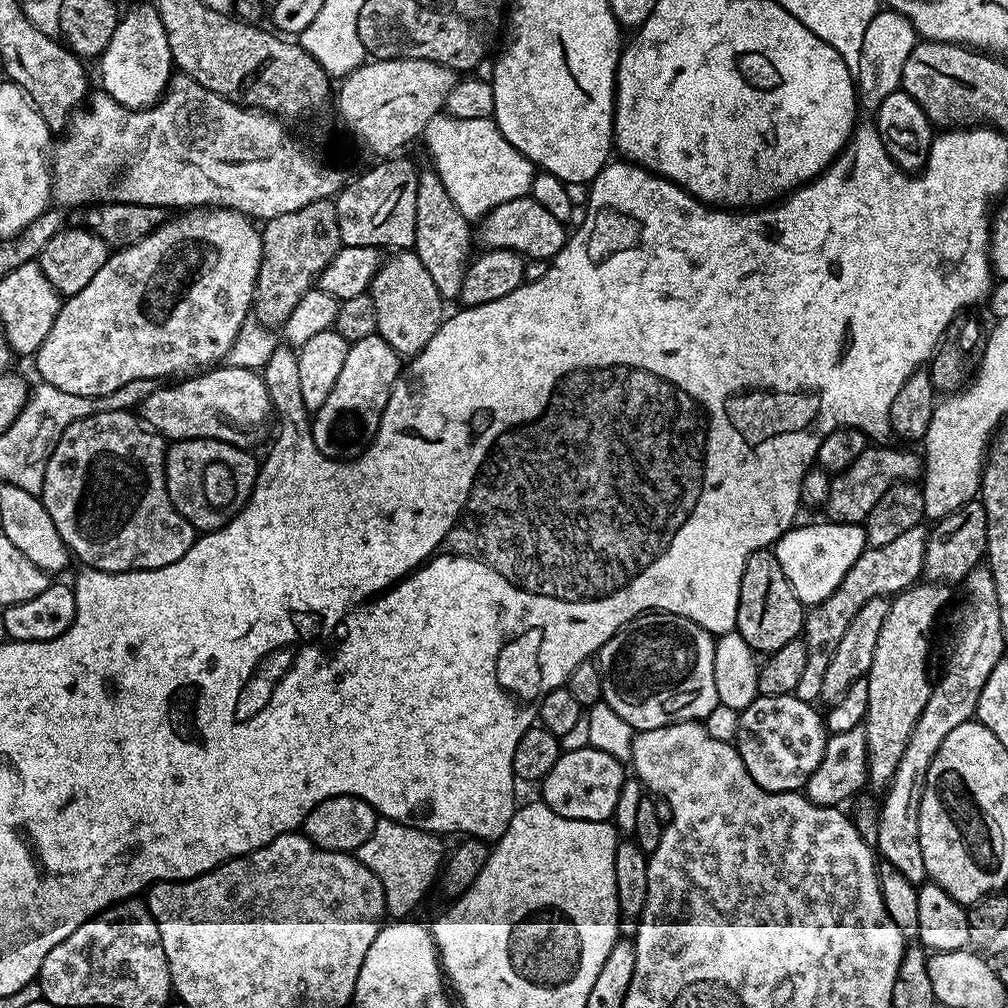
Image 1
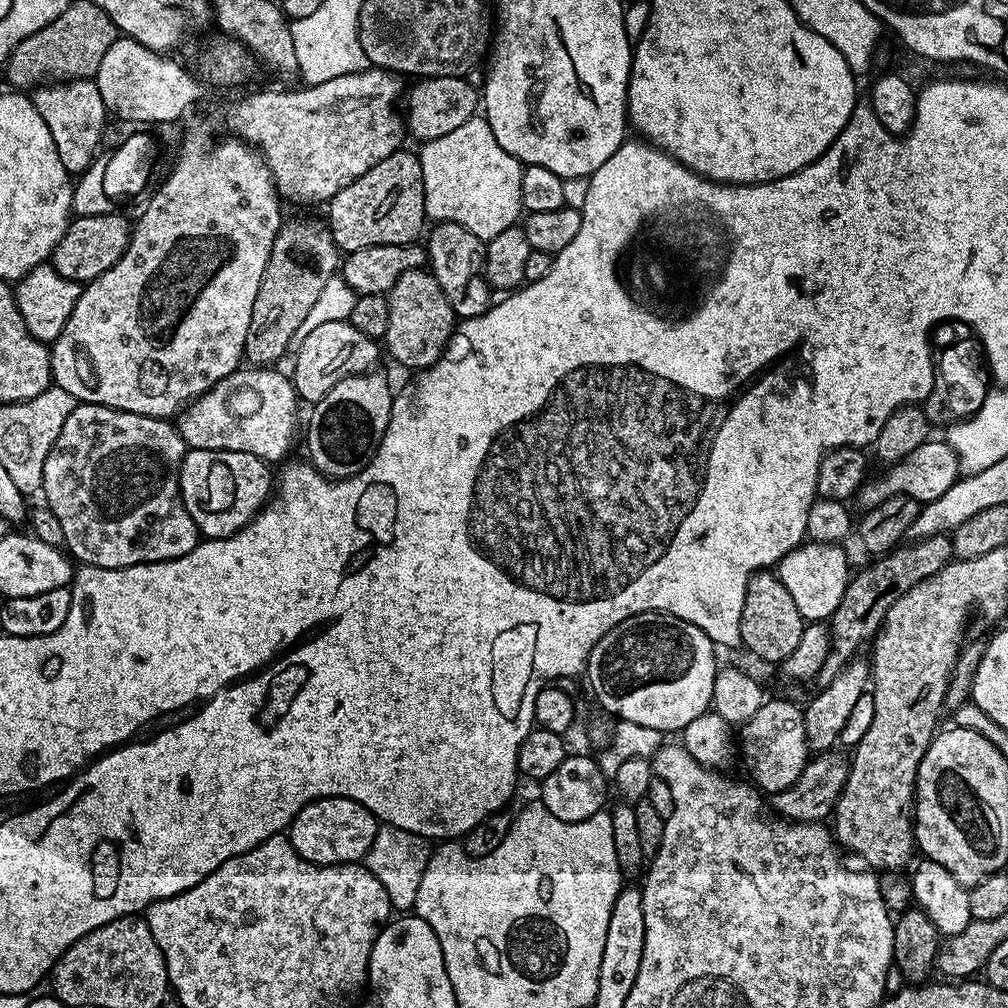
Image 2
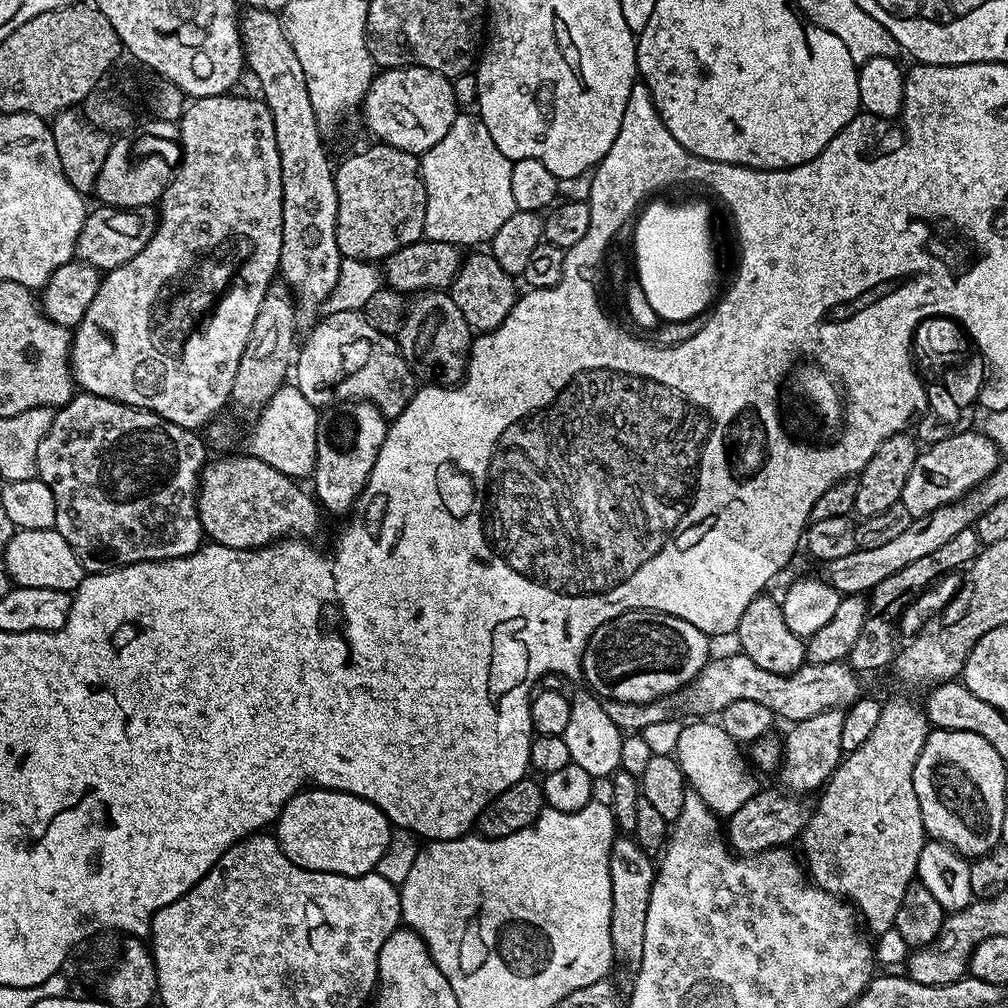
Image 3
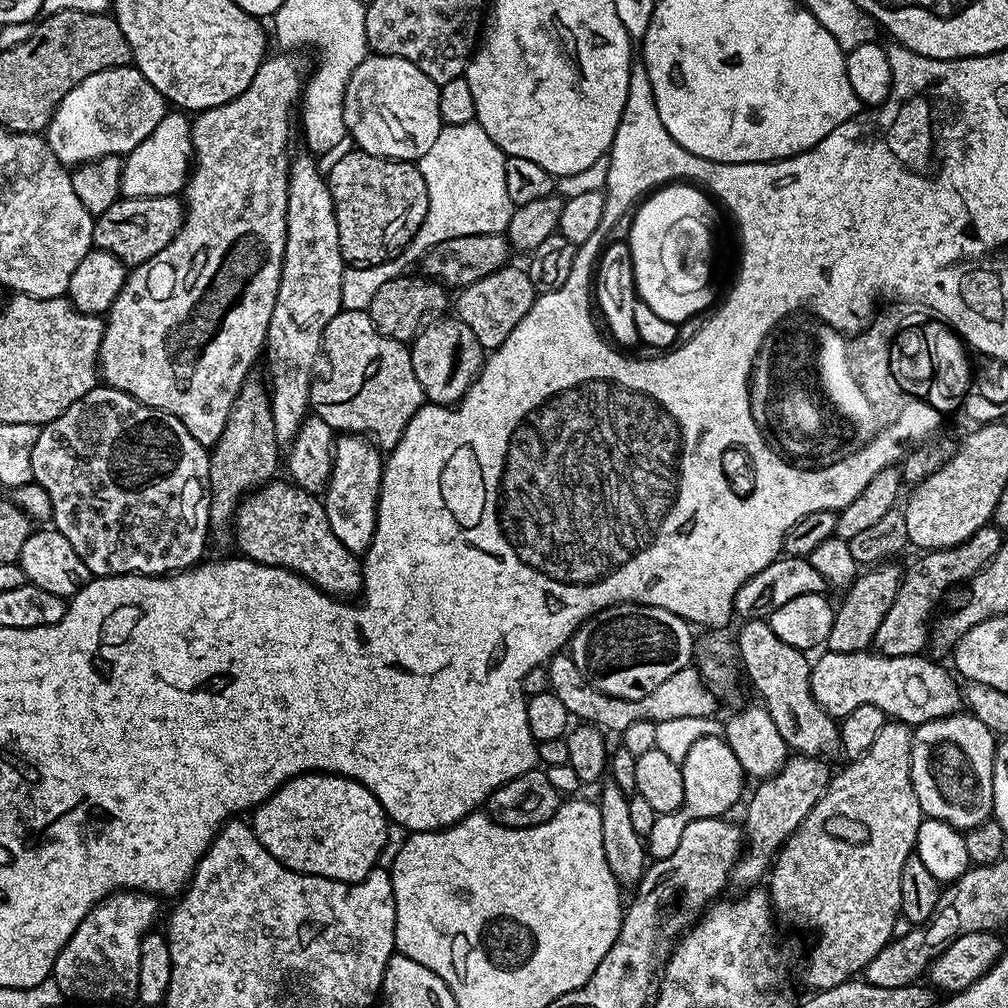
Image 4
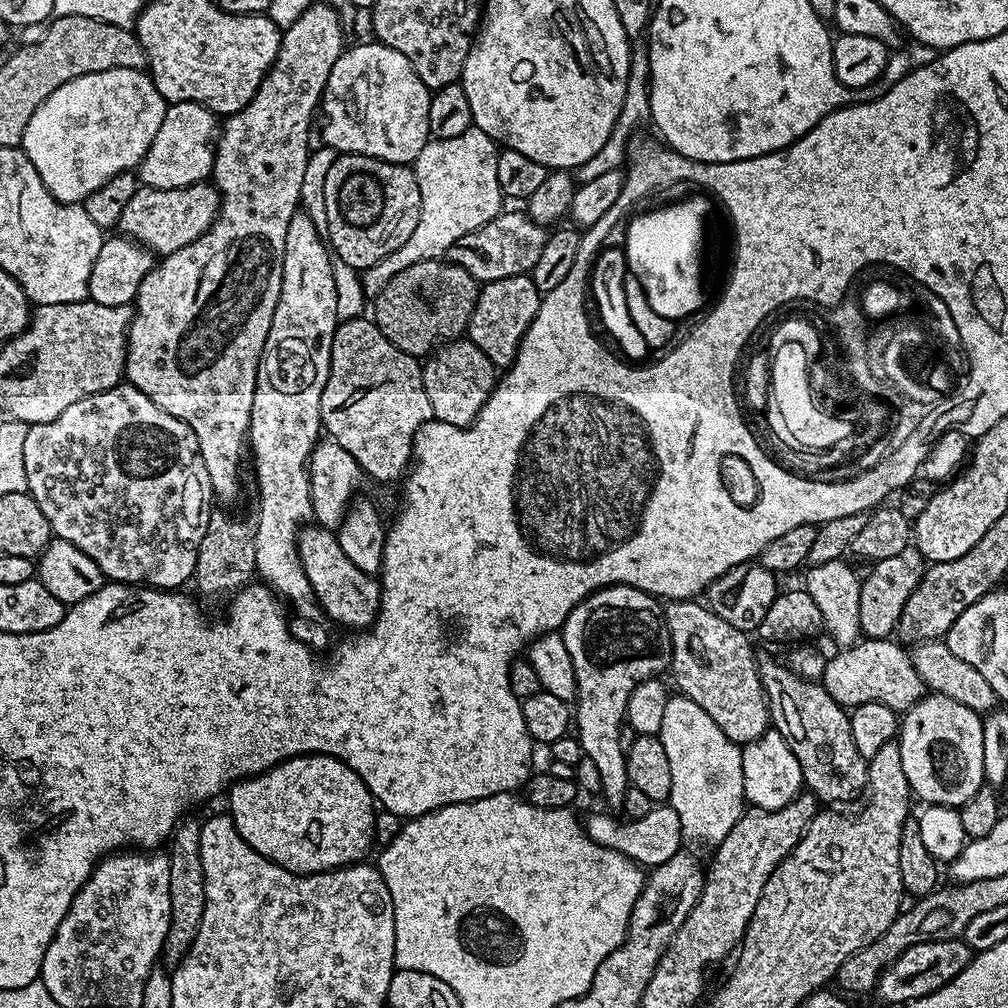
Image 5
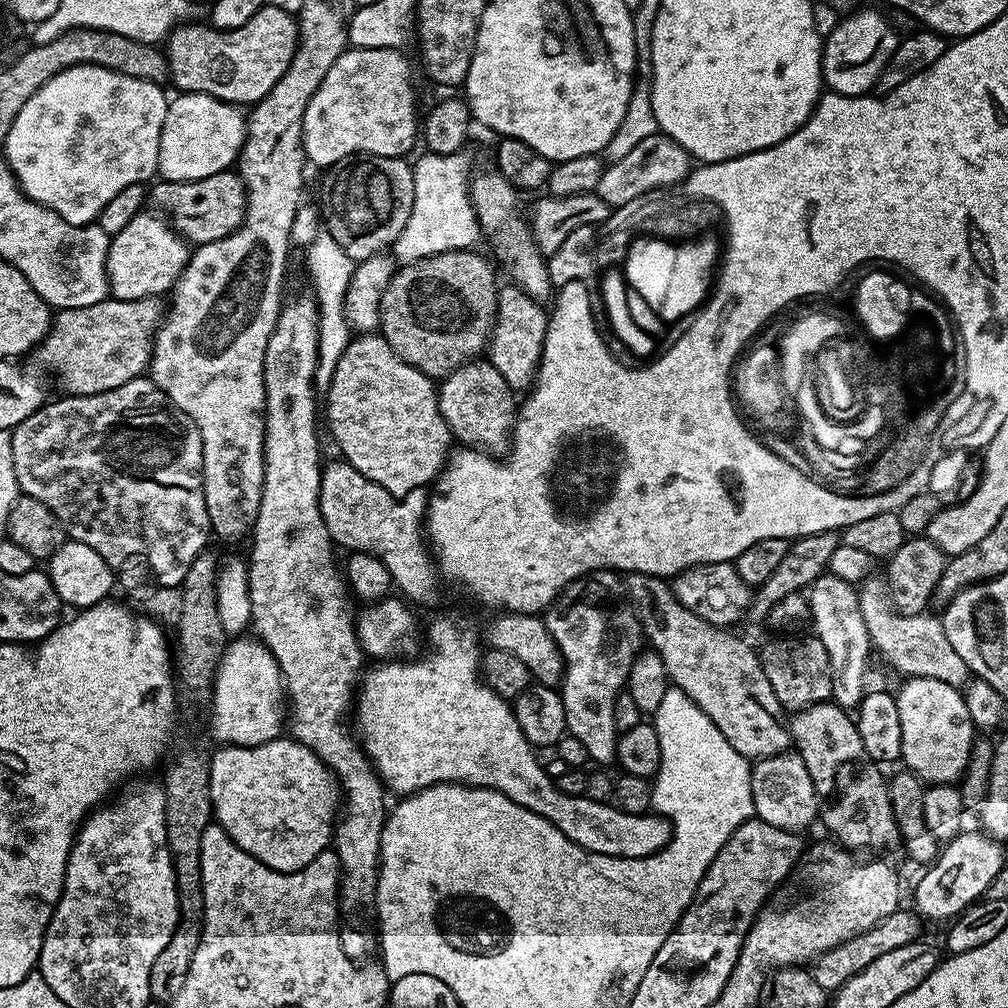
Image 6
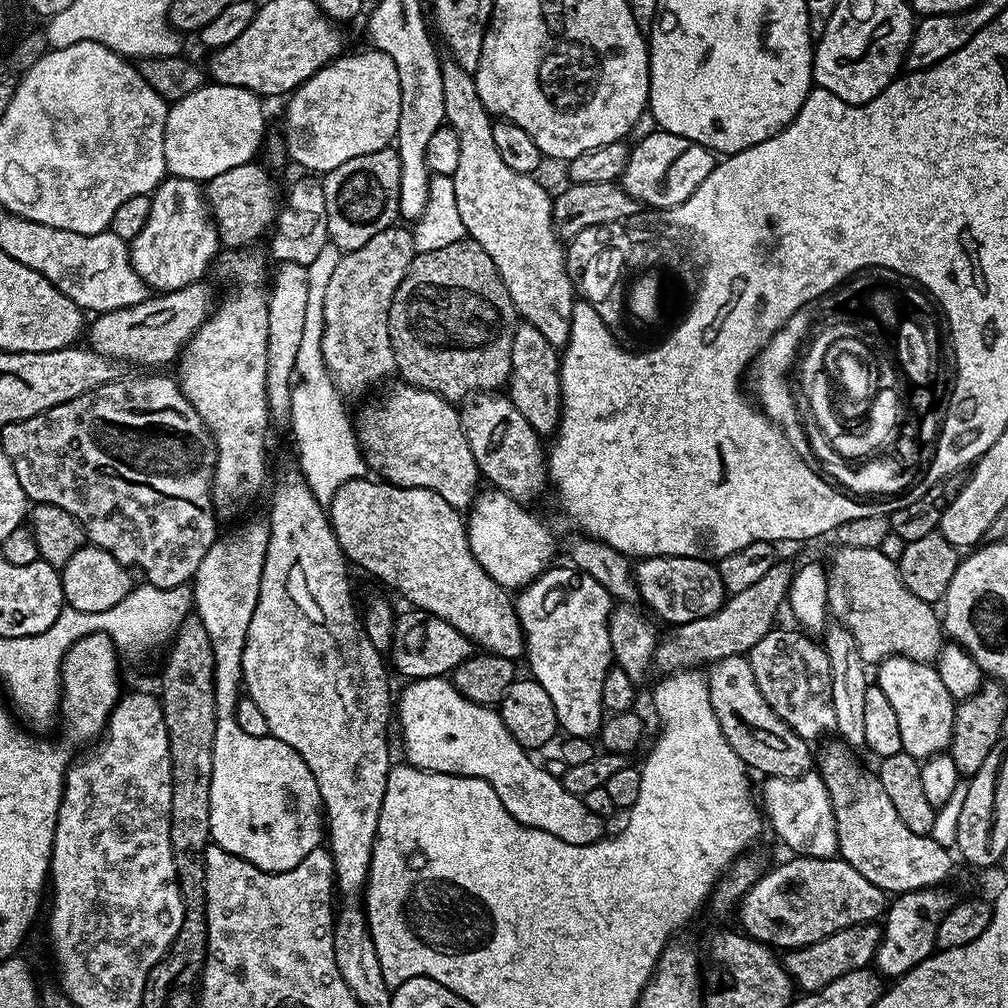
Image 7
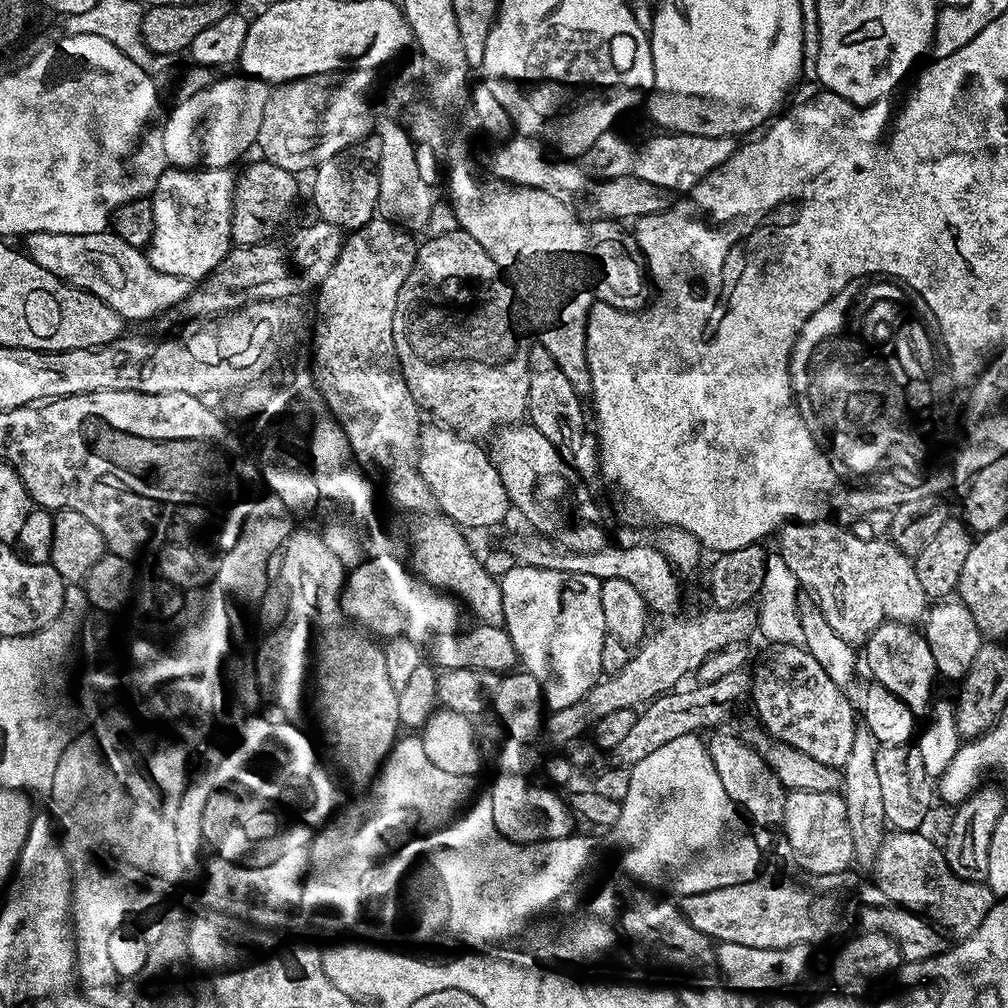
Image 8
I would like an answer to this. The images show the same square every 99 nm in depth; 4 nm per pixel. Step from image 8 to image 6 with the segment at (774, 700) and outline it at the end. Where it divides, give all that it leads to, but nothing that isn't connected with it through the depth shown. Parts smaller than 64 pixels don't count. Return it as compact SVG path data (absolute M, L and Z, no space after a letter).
M784 634L780 640L772 640L758 655L762 670L766 670L766 678L770 678L770 686L774 686L774 694L778 698L781 709L799 710L809 708L811 704L822 704L832 700L832 667L830 654L826 654L826 646L814 634Z

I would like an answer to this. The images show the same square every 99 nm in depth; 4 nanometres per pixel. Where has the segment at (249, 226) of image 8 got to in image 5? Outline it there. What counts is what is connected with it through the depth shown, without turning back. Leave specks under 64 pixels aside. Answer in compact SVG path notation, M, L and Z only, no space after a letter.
M212 182L191 184L174 190L140 186L134 198L130 198L126 210L122 210L118 228L129 240L135 240L149 252L163 258L182 250L182 246L190 246L190 242L210 230L220 214L221 199L220 191Z

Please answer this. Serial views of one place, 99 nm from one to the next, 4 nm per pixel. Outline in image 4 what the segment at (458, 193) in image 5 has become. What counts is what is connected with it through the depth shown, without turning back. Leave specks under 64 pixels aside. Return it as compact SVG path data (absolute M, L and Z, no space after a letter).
M475 119L464 125L444 124L434 146L418 161L428 191L428 209L422 226L406 245L403 253L380 264L348 266L342 274L341 309L346 312L367 312L374 293L390 278L405 275L407 264L415 265L438 242L446 238L466 238L466 234L500 234L507 229L513 204L506 194L506 157L504 151L482 130Z

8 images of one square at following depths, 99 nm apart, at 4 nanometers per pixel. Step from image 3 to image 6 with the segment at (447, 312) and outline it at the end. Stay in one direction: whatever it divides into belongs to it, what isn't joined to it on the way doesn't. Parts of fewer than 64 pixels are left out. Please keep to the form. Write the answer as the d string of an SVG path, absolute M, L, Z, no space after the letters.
M487 359L472 360L443 377L436 397L438 410L442 410L442 418L446 418L446 426L461 445L497 458L509 451L518 415L518 400L506 378L502 378Z

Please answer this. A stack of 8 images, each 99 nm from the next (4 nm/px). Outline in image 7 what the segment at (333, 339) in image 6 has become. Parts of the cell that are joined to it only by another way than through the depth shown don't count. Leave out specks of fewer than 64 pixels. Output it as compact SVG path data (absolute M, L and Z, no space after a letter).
M329 242L307 267L308 297L304 333L296 356L289 419L298 446L298 470L310 486L311 493L323 506L331 503L342 484L361 479L368 472L363 452L359 449L353 419L350 412L348 416L342 402L343 395L329 374L321 348L325 332L326 287L330 284L341 255L340 249Z

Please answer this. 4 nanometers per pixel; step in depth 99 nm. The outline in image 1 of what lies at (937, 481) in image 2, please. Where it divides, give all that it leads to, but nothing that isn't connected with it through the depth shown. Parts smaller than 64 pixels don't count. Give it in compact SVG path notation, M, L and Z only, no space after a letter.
M869 446L858 454L854 466L832 476L832 485L826 505L827 519L837 524L864 524L870 510L878 506L878 498L886 494L895 484L912 482L921 475L922 460L919 455L907 452L904 448L884 448L888 446Z

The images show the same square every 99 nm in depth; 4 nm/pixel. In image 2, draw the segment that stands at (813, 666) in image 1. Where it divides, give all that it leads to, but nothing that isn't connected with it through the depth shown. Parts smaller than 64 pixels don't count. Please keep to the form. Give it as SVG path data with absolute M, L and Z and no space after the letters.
M951 535L931 536L925 540L905 543L881 555L877 564L864 568L849 579L846 590L842 594L842 602L838 602L838 610L830 618L832 629L832 645L830 654L826 654L826 663L818 670L814 681L817 689L830 686L836 675L852 660L857 659L860 647L871 641L886 618L886 610L910 590L910 586L918 586L930 574L942 570L953 559Z

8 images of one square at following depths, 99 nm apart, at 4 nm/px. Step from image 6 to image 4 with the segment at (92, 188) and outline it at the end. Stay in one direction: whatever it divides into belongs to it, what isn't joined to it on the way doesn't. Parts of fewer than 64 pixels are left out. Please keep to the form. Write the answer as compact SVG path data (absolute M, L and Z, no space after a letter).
M134 66L123 68L111 68L102 70L98 74L90 74L66 98L62 98L60 105L56 107L56 113L52 115L52 121L46 129L46 139L48 145L52 147L52 152L65 166L75 166L78 164L90 164L94 160L100 160L104 156L119 156L121 158L128 155L150 134L154 134L157 126L164 121L166 115L166 101L164 95Z

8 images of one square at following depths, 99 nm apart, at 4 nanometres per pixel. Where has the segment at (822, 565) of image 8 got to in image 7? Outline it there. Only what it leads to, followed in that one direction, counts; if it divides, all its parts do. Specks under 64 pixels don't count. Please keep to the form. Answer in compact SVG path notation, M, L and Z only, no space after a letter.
M836 548L836 557L832 565L827 565L828 574L828 610L831 619L842 625L850 634L854 634L854 642L858 646L858 654L865 665L876 666L887 656L905 656L923 664L932 664L940 655L946 643L946 633L942 627L941 617L931 604L922 602L918 594L910 594L900 577L900 566L895 559L887 556L880 548L854 549Z

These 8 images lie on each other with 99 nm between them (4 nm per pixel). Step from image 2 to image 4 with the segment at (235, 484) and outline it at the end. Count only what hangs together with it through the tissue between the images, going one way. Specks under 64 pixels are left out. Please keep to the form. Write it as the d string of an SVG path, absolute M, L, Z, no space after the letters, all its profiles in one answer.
M281 478L273 479L271 482L251 491L247 496L241 500L240 505L236 507L236 515L234 517L234 544L241 548L243 555L249 560L257 560L270 568L288 568L292 572L298 573L299 576L305 576L316 588L321 588L328 596L335 596L337 598L352 598L352 596L361 591L364 586L364 569L361 561L358 559L357 553L346 550L346 546L342 546L342 542L338 542L338 538L334 535L334 530L330 526L330 521L326 519L326 510L324 509L323 499L319 495L307 492L301 488L297 488L295 484L289 482L287 479Z

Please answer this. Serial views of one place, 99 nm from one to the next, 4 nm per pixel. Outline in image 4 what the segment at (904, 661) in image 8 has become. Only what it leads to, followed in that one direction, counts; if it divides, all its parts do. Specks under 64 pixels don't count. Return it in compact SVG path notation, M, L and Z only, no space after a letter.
M957 714L919 725L912 734L912 785L918 794L921 813L929 820L941 820L967 830L989 820L994 802L994 750L998 740L992 731L971 714Z

